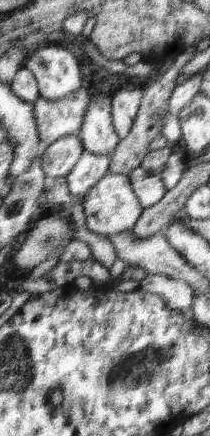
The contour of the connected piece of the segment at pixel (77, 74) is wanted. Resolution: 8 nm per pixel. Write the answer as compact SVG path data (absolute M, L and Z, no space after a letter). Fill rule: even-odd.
M56 41L29 55L25 67L35 73L40 95L59 101L82 89L84 68L80 59L76 48L64 47Z

